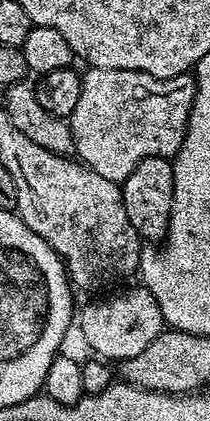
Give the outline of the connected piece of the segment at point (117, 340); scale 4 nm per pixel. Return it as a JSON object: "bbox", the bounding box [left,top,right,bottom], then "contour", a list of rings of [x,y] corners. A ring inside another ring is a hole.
{"bbox":[76,286,164,362],"contour":[[[145,286],[126,288],[115,296],[106,296],[103,300],[94,300],[81,312],[76,320],[76,328],[82,331],[86,344],[95,357],[107,362],[121,362],[128,358],[136,358],[140,350],[148,347],[148,342],[156,338],[164,330],[164,321],[160,314],[160,306],[156,306],[156,298],[152,298]]]}

